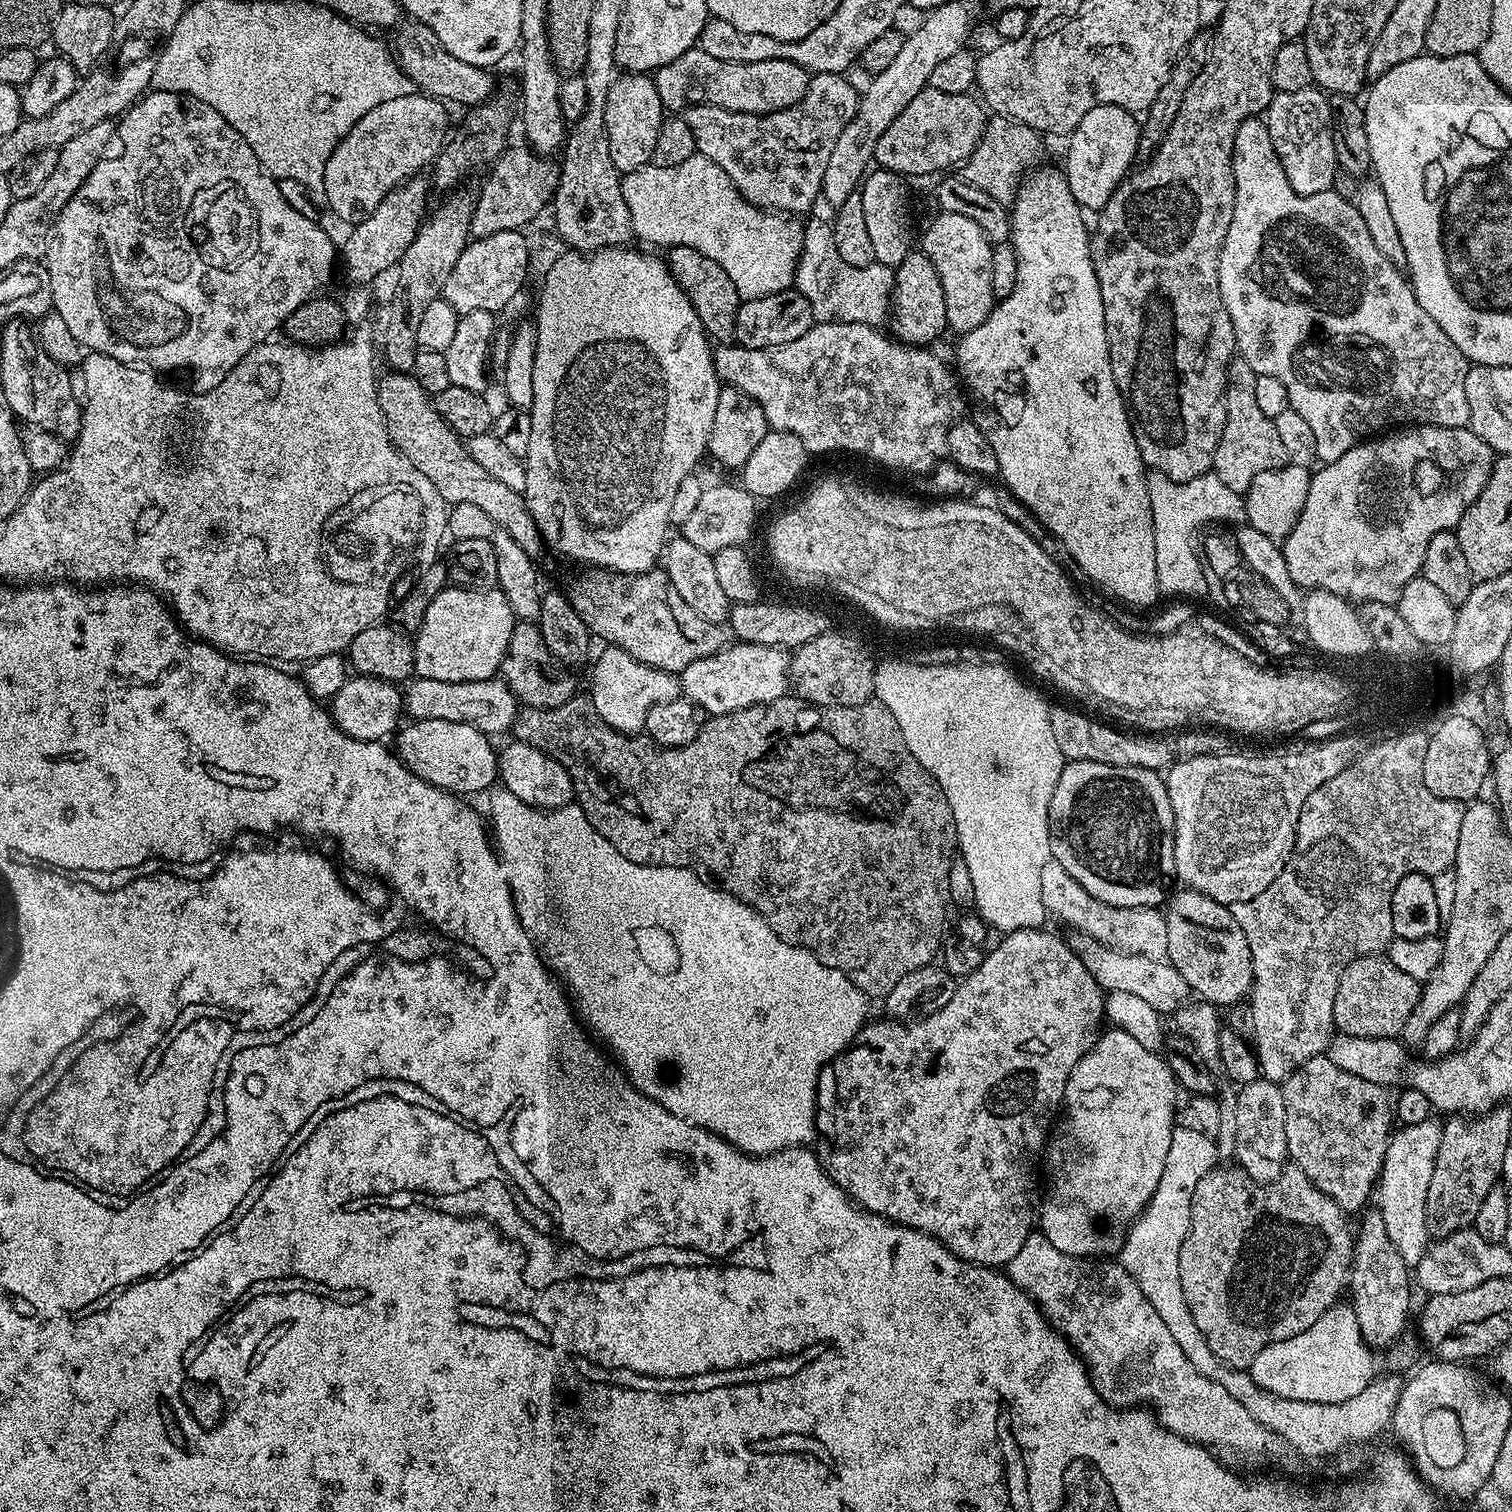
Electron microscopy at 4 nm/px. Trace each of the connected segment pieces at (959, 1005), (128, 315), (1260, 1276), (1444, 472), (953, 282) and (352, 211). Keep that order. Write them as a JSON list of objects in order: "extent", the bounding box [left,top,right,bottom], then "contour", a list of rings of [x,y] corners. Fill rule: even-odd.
[{"extent":[818,927,1106,1268],"contour":[[[1043,927],[1039,928],[1023,928],[1017,932],[1010,932],[999,937],[1000,944],[996,944],[992,949],[988,948],[984,953],[984,961],[969,976],[963,977],[957,983],[954,990],[954,998],[950,998],[950,1002],[946,1002],[946,1006],[942,1006],[942,1010],[931,1012],[929,1016],[916,1018],[908,1022],[897,1022],[891,1018],[883,1018],[884,1020],[873,1019],[871,1022],[865,1023],[864,1027],[852,1041],[850,1047],[843,1054],[836,1057],[834,1061],[834,1069],[836,1068],[836,1100],[840,1105],[836,1108],[836,1117],[832,1120],[832,1132],[836,1135],[836,1152],[820,1152],[818,1159],[824,1166],[824,1172],[839,1188],[843,1190],[851,1198],[855,1200],[861,1208],[865,1208],[868,1212],[873,1212],[879,1216],[886,1217],[896,1224],[905,1224],[907,1228],[913,1228],[919,1232],[926,1233],[927,1236],[935,1236],[936,1239],[942,1241],[945,1246],[952,1251],[961,1260],[970,1260],[973,1264],[983,1264],[985,1268],[996,1268],[997,1266],[1006,1266],[1014,1258],[1014,1254],[1018,1254],[1018,1250],[1022,1250],[1022,1242],[1026,1242],[1026,1238],[1034,1231],[1038,1224],[1038,1209],[1042,1203],[1042,1157],[1046,1152],[1046,1145],[1050,1139],[1050,1133],[1054,1128],[1054,1121],[1057,1119],[1056,1111],[1061,1111],[1064,1102],[1064,1091],[1066,1090],[1066,1082],[1070,1078],[1072,1071],[1078,1066],[1084,1055],[1095,1046],[1096,1041],[1102,1035],[1102,1027],[1106,1017],[1104,1015],[1104,998],[1105,991],[1100,987],[1094,977],[1090,974],[1090,970],[1086,970],[1086,966],[1081,962],[1076,951],[1073,950],[1071,943],[1066,939],[1059,940],[1052,932],[1044,932]]]},{"extent":[42,90,338,374],"contour":[[[152,90],[119,117],[112,129],[107,152],[100,157],[94,170],[90,170],[86,182],[78,186],[74,198],[70,198],[70,202],[66,202],[66,206],[62,206],[56,215],[42,262],[50,274],[53,309],[62,316],[81,349],[118,358],[118,362],[123,364],[147,366],[152,370],[213,368],[216,374],[223,374],[251,348],[265,343],[271,337],[268,335],[283,325],[285,318],[294,314],[298,306],[313,299],[319,293],[316,291],[331,278],[332,267],[338,264],[338,244],[328,237],[326,229],[318,225],[316,220],[306,218],[306,214],[298,214],[298,210],[294,210],[290,202],[282,198],[276,177],[264,171],[246,138],[242,138],[242,134],[238,134],[238,130],[234,130],[234,126],[230,126],[230,122],[226,122],[218,110],[214,110],[214,106],[179,92]]]},{"extent":[1178,1166,1354,1370],"contour":[[[1217,1166],[1209,1170],[1194,1186],[1194,1198],[1190,1206],[1190,1218],[1192,1219],[1192,1229],[1188,1232],[1188,1238],[1184,1241],[1182,1250],[1178,1258],[1178,1274],[1182,1278],[1182,1294],[1186,1298],[1186,1306],[1190,1314],[1194,1314],[1194,1326],[1206,1338],[1206,1343],[1210,1350],[1224,1364],[1232,1368],[1248,1370],[1251,1369],[1254,1358],[1262,1354],[1266,1346],[1272,1342],[1282,1342],[1286,1338],[1294,1338],[1302,1334],[1302,1330],[1310,1330],[1322,1314],[1326,1314],[1328,1309],[1333,1307],[1341,1299],[1340,1291],[1345,1291],[1350,1280],[1350,1269],[1352,1267],[1352,1249],[1354,1247],[1354,1232],[1348,1229],[1349,1217],[1338,1207],[1332,1199],[1307,1177],[1301,1168],[1295,1166],[1285,1167],[1280,1173],[1280,1177],[1271,1182],[1261,1182],[1252,1180],[1239,1166],[1223,1168]]]},{"extent":[1282,424,1494,605],"contour":[[[1433,424],[1408,426],[1403,430],[1384,434],[1379,438],[1369,438],[1362,444],[1356,444],[1350,450],[1346,450],[1346,454],[1342,454],[1342,458],[1338,458],[1338,462],[1330,462],[1317,467],[1311,473],[1312,481],[1307,494],[1306,506],[1302,510],[1294,530],[1290,530],[1290,534],[1285,536],[1282,541],[1286,570],[1290,570],[1290,578],[1300,590],[1321,588],[1327,592],[1343,596],[1349,602],[1382,602],[1383,604],[1395,605],[1399,601],[1406,582],[1410,582],[1415,576],[1421,575],[1426,558],[1426,546],[1430,542],[1430,538],[1434,538],[1434,534],[1439,532],[1455,529],[1464,511],[1476,501],[1478,494],[1482,494],[1482,490],[1492,473],[1493,459],[1494,453],[1491,446],[1482,442],[1482,438],[1478,438],[1478,434],[1474,434],[1471,427],[1447,428]]]},{"extent":[923,211,994,334],"contour":[[[941,211],[924,232],[923,252],[934,262],[946,298],[946,322],[951,331],[963,334],[982,326],[992,313],[994,297],[990,286],[990,262],[993,243],[972,218],[960,213]]]},{"extent":[325,94,449,222],"contour":[[[405,94],[389,96],[374,106],[374,110],[362,114],[326,162],[325,201],[333,214],[351,222],[359,221],[374,211],[390,190],[411,176],[423,173],[424,167],[427,164],[429,167],[439,156],[445,143],[449,131],[447,110],[441,101],[427,94]]]}]

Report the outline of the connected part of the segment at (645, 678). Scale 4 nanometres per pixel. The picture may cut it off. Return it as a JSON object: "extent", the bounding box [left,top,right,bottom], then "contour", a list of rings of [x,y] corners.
{"extent":[590,646,681,734],"contour":[[[611,646],[596,660],[592,668],[592,692],[590,699],[594,710],[616,732],[636,734],[644,727],[646,714],[656,704],[681,699],[680,677],[675,672],[651,668],[638,662],[626,650]]]}

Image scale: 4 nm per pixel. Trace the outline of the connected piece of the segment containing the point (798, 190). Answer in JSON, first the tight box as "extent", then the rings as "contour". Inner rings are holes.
{"extent":[682,72,860,214],"contour":[[[817,72],[797,104],[764,116],[693,104],[682,119],[694,133],[697,153],[718,162],[745,200],[781,214],[800,214],[796,212],[810,211],[812,203],[821,199],[822,178],[834,142],[838,142],[838,134],[846,130],[860,105],[858,88],[856,92],[848,78],[839,72]]]}

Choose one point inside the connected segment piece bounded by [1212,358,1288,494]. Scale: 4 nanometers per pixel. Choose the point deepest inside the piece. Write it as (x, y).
(1249, 446)

